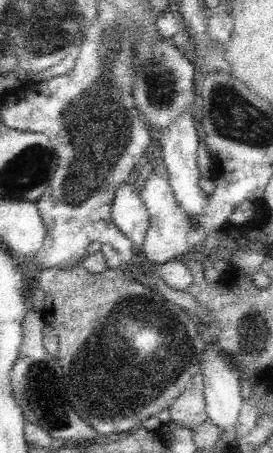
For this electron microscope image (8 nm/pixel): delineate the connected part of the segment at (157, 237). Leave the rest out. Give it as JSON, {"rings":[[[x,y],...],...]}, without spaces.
{"rings":[[[160,152],[153,153],[150,157],[150,162],[153,164],[153,171],[139,192],[149,215],[149,227],[142,249],[148,261],[156,264],[165,264],[172,259],[185,258],[187,256],[187,251],[190,249],[187,235],[192,225],[194,225],[194,220],[180,207],[180,204],[174,197],[169,177],[163,174]]]}

